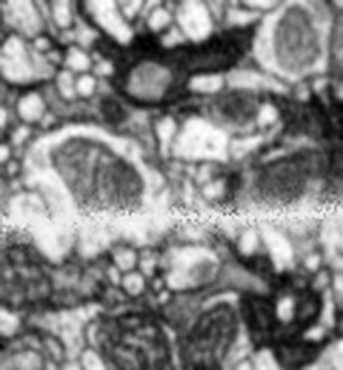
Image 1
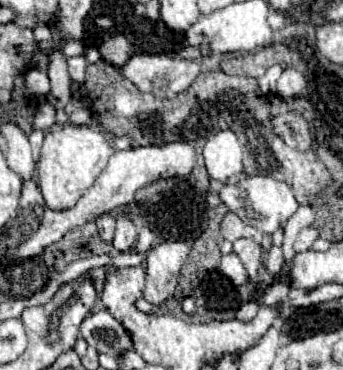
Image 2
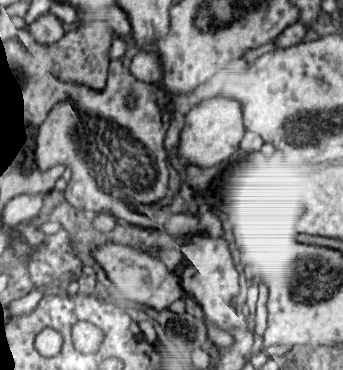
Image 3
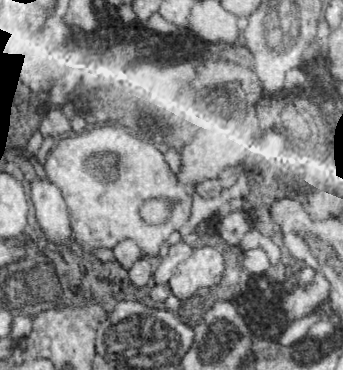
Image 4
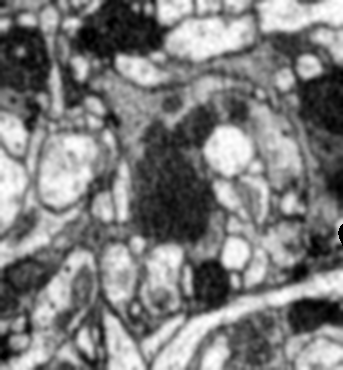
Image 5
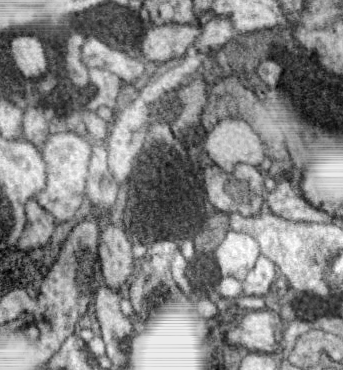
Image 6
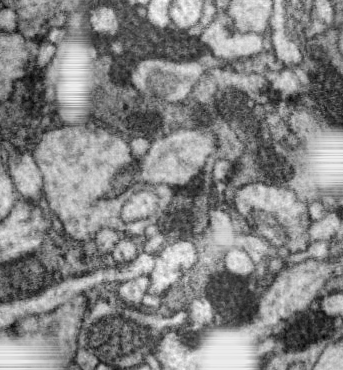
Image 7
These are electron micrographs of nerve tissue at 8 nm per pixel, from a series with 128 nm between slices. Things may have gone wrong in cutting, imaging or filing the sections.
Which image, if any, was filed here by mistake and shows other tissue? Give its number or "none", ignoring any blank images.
3

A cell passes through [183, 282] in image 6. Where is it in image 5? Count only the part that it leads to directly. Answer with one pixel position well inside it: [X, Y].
[150, 345]

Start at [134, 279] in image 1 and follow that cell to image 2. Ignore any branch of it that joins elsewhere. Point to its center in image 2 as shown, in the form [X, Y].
[125, 236]

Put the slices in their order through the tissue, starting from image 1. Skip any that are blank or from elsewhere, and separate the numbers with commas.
1, 4, 7, 2, 5, 6

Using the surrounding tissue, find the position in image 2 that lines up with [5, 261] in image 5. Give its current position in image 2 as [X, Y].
[5, 261]

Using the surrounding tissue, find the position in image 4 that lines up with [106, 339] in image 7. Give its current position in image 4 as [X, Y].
[124, 345]

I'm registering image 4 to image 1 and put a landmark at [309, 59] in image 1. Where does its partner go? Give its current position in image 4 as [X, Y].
[298, 52]

